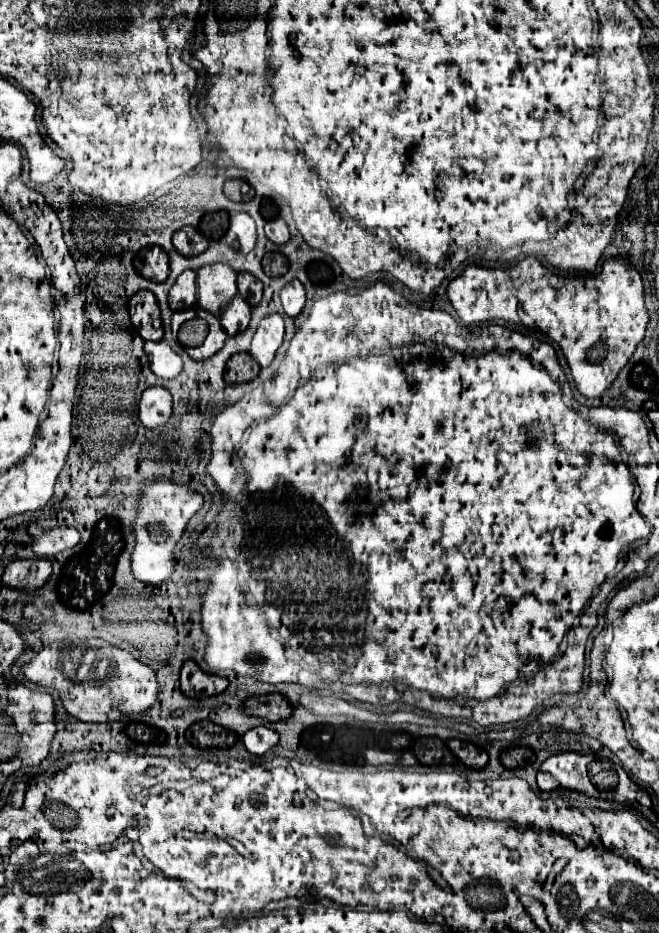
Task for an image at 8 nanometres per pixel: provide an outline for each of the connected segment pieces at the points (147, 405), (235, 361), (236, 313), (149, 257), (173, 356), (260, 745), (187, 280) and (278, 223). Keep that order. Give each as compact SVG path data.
M147 387L139 399L139 419L145 427L159 427L171 415L171 393L165 387Z
M241 351L237 355L233 355L227 361L225 367L225 381L235 385L235 383L249 383L259 375L259 363L251 357L249 351Z
M235 295L229 305L225 309L221 309L219 313L221 325L227 331L227 335L237 335L239 331L243 331L251 319L251 307L245 299L241 299L239 295Z
M157 245L143 247L135 257L135 265L141 265L141 269L145 271L145 277L157 283L165 281L169 275L169 257L165 249Z
M145 341L145 353L149 357L151 371L161 379L173 379L181 373L181 357L169 347L167 341Z
M257 729L247 731L247 733L243 735L243 743L245 743L245 747L247 747L251 753L263 753L265 749L269 749L269 747L273 747L273 745L277 743L277 733L275 733L275 731L271 731L271 733L273 733L273 739L271 739L271 745L267 745L267 747L265 747L263 735L255 735L255 731L257 731Z
M187 269L179 275L175 285L169 291L169 307L173 311L179 309L189 309L195 303L195 271Z
M281 217L269 221L269 223L265 225L265 235L267 235L273 243L277 243L277 245L287 243L287 241L289 241L289 229L287 229L287 223L285 223Z

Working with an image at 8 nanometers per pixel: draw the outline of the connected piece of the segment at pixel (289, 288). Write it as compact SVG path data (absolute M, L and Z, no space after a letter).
M299 279L289 281L281 291L281 303L289 317L297 317L305 305L305 289Z

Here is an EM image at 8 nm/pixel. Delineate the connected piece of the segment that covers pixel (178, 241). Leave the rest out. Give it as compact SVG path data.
M181 227L175 235L173 235L173 245L179 253L191 257L191 255L199 255L207 249L207 241L203 241L201 233L197 229L191 227Z

